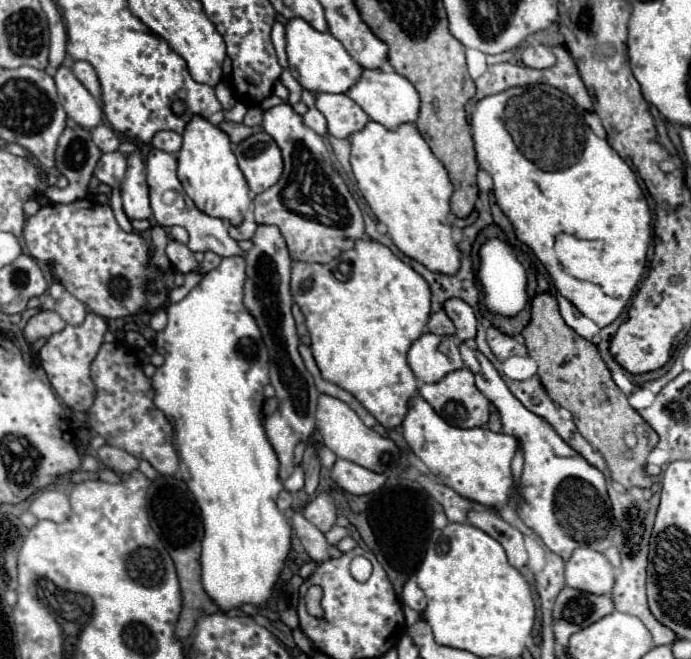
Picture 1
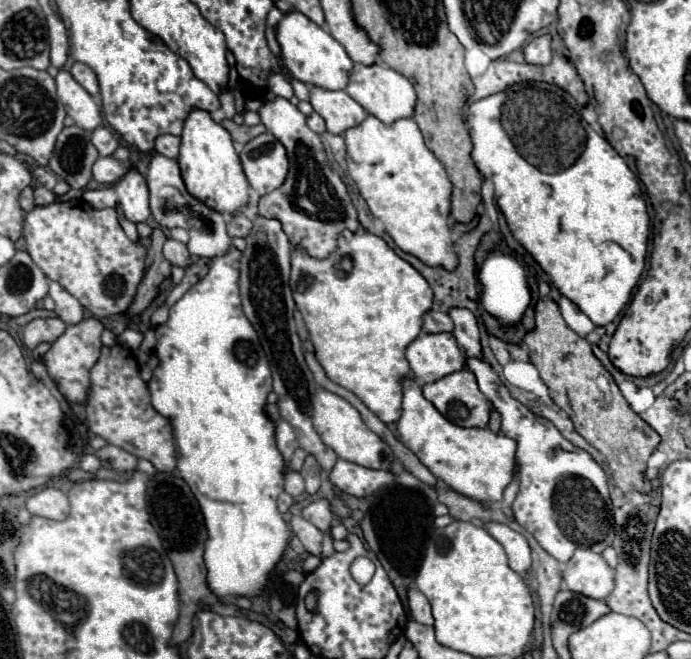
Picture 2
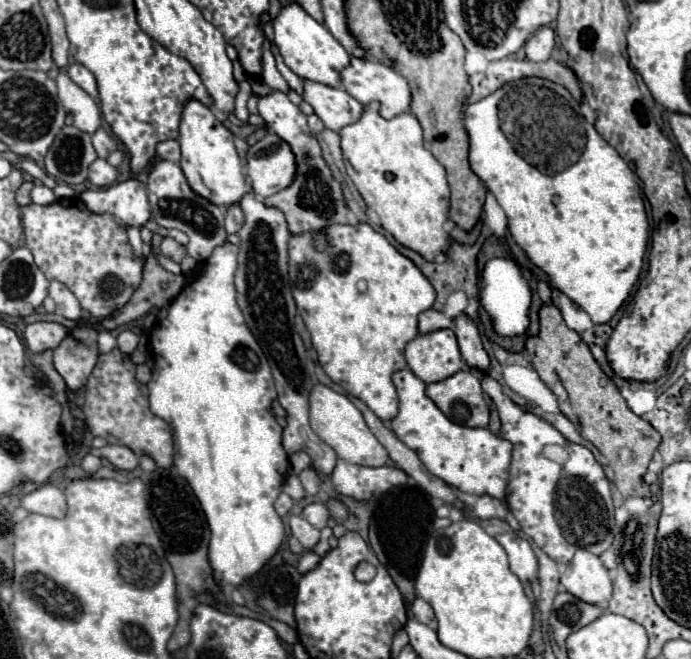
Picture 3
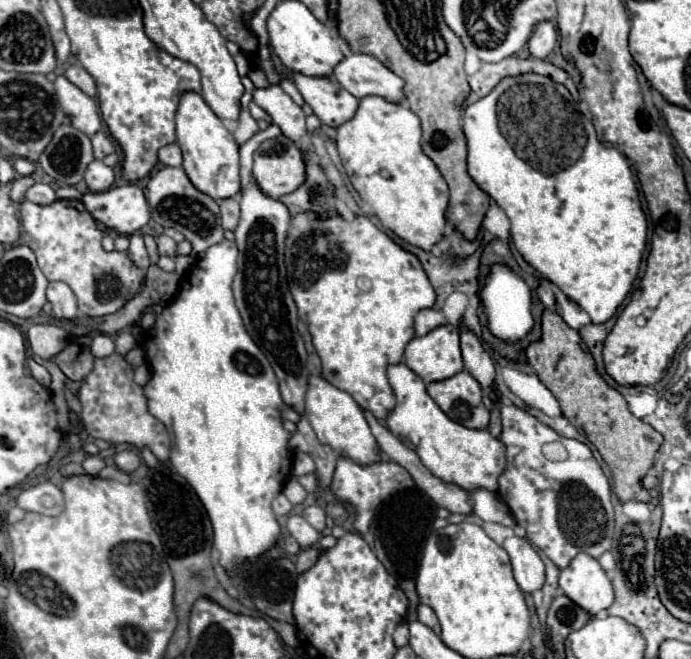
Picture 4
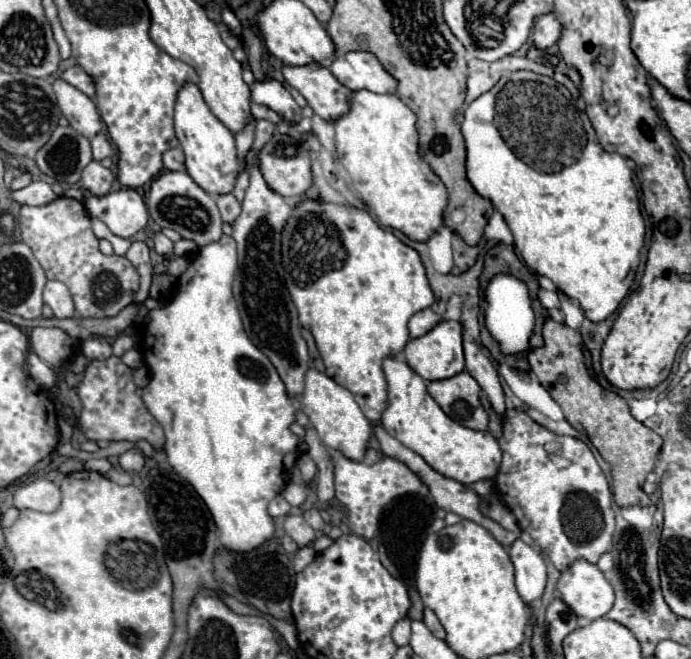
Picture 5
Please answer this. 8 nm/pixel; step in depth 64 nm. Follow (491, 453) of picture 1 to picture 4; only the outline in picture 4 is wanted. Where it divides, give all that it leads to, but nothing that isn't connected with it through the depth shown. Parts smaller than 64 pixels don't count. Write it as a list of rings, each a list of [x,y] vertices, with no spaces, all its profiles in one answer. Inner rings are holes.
[[[406,364],[388,366],[388,380],[396,394],[396,408],[386,418],[390,432],[412,448],[422,464],[444,482],[452,482],[468,492],[472,490],[498,490],[498,476],[506,466],[506,448],[488,430],[470,430],[458,422],[452,422],[438,404],[428,396],[426,384],[408,370]]]

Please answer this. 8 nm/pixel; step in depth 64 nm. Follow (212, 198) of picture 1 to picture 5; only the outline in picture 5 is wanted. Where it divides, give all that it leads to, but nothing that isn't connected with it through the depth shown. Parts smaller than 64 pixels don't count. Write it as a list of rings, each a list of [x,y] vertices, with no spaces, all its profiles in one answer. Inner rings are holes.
[[[184,84],[184,88],[178,92],[174,128],[176,138],[186,156],[186,172],[190,174],[190,178],[210,194],[230,194],[236,186],[236,178],[240,172],[234,134],[210,112],[198,86]]]

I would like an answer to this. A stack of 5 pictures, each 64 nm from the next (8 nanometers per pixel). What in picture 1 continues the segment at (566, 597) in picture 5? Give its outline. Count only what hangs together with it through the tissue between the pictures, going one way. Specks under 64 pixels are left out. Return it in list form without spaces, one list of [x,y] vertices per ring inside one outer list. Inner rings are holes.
[[[576,548],[566,562],[566,584],[590,594],[608,594],[614,586],[614,566],[602,552]]]

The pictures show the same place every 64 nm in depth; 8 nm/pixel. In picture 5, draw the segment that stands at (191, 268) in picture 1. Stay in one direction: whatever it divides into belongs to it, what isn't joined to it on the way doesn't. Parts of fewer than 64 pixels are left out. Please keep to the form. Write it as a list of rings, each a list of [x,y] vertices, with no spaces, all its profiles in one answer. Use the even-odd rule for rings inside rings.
[[[162,232],[154,234],[154,244],[156,244],[156,252],[162,254],[162,256],[170,256],[172,254],[172,248],[174,248],[174,242],[170,238],[166,238]]]

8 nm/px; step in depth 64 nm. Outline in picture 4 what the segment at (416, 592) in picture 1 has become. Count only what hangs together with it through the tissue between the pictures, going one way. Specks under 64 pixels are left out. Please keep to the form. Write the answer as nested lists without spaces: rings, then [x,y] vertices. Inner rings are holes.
[[[418,604],[418,620],[422,624],[426,624],[428,628],[432,628],[436,634],[440,634],[440,624],[438,624],[438,618],[434,614],[434,610],[426,604]]]

